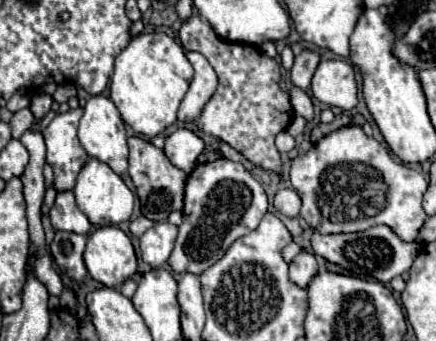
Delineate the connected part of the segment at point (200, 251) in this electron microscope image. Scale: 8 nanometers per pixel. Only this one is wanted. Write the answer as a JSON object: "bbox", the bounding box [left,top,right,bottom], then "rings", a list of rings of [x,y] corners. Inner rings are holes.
{"bbox":[167,160,269,276],"rings":[[[213,160],[195,166],[195,170],[187,176],[183,224],[179,226],[179,236],[167,264],[173,272],[191,272],[199,276],[221,260],[237,238],[257,228],[261,216],[267,212],[267,206],[269,202],[263,186],[243,168],[243,164]]]}

